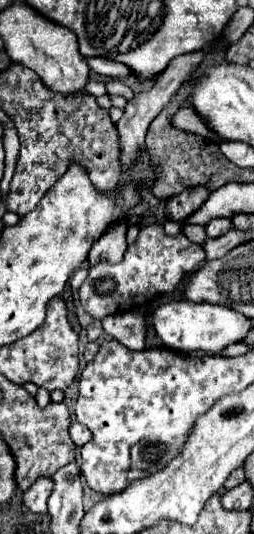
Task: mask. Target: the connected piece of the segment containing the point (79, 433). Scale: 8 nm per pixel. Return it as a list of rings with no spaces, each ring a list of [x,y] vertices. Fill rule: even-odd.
[[[74,422],[70,426],[70,436],[72,436],[76,446],[84,446],[84,444],[88,444],[92,440],[92,432],[86,426],[82,426],[80,422]]]

